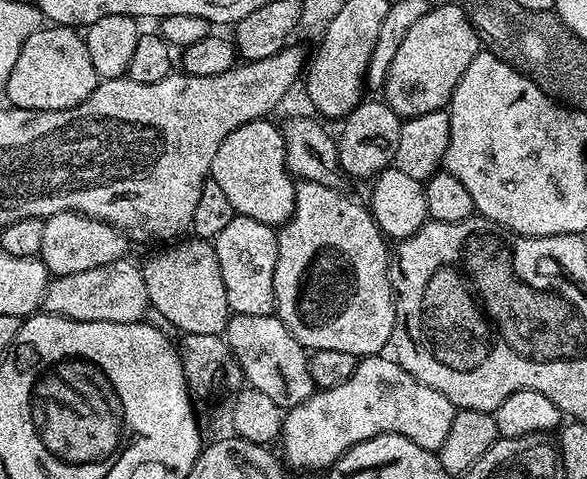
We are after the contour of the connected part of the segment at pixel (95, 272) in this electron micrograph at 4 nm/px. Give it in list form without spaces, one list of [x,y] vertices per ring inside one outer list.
[[[128,258],[116,259],[95,269],[83,269],[83,273],[56,276],[45,290],[44,310],[75,321],[142,322],[150,307],[147,286],[142,268],[129,262]]]

